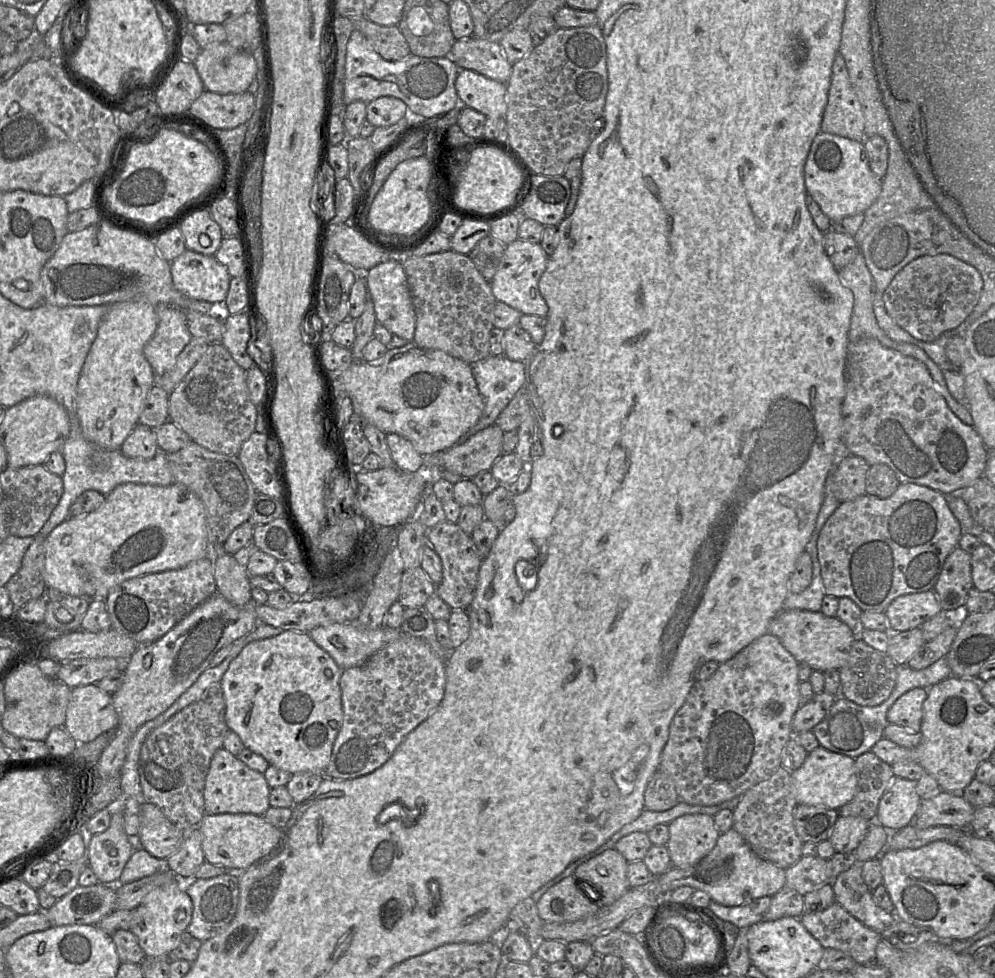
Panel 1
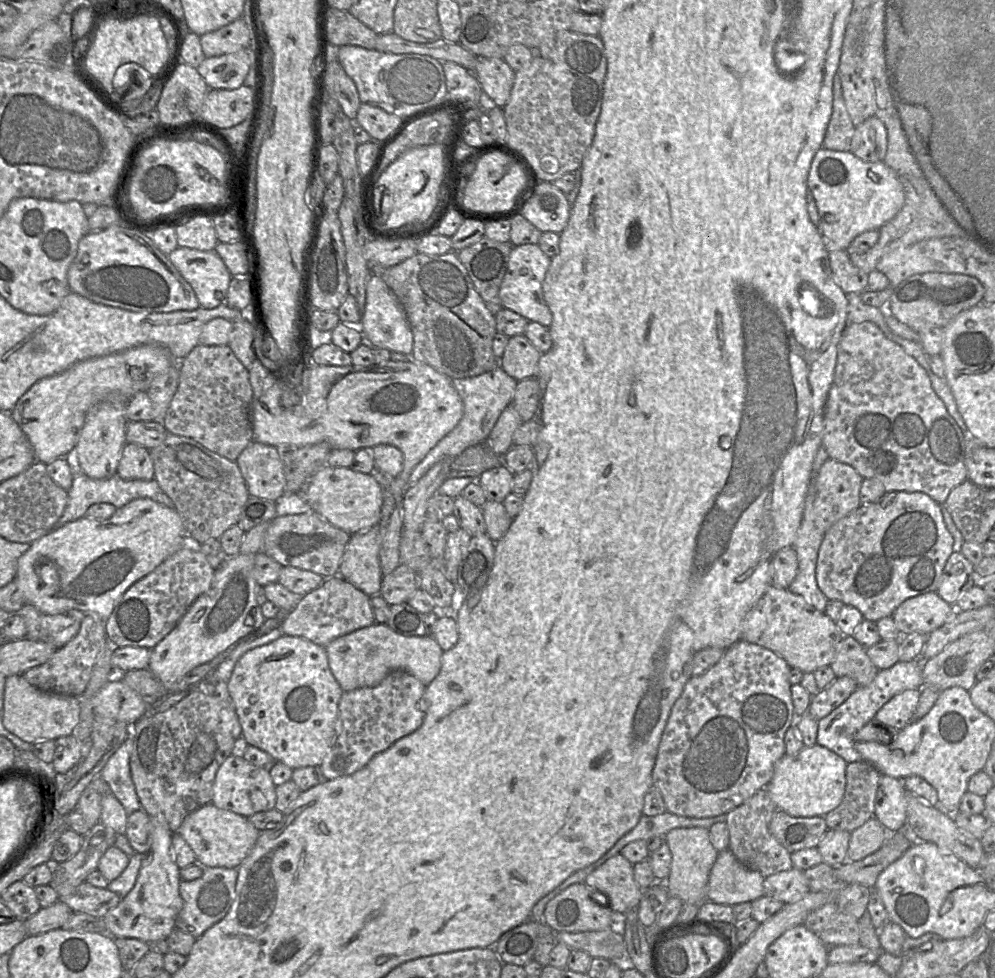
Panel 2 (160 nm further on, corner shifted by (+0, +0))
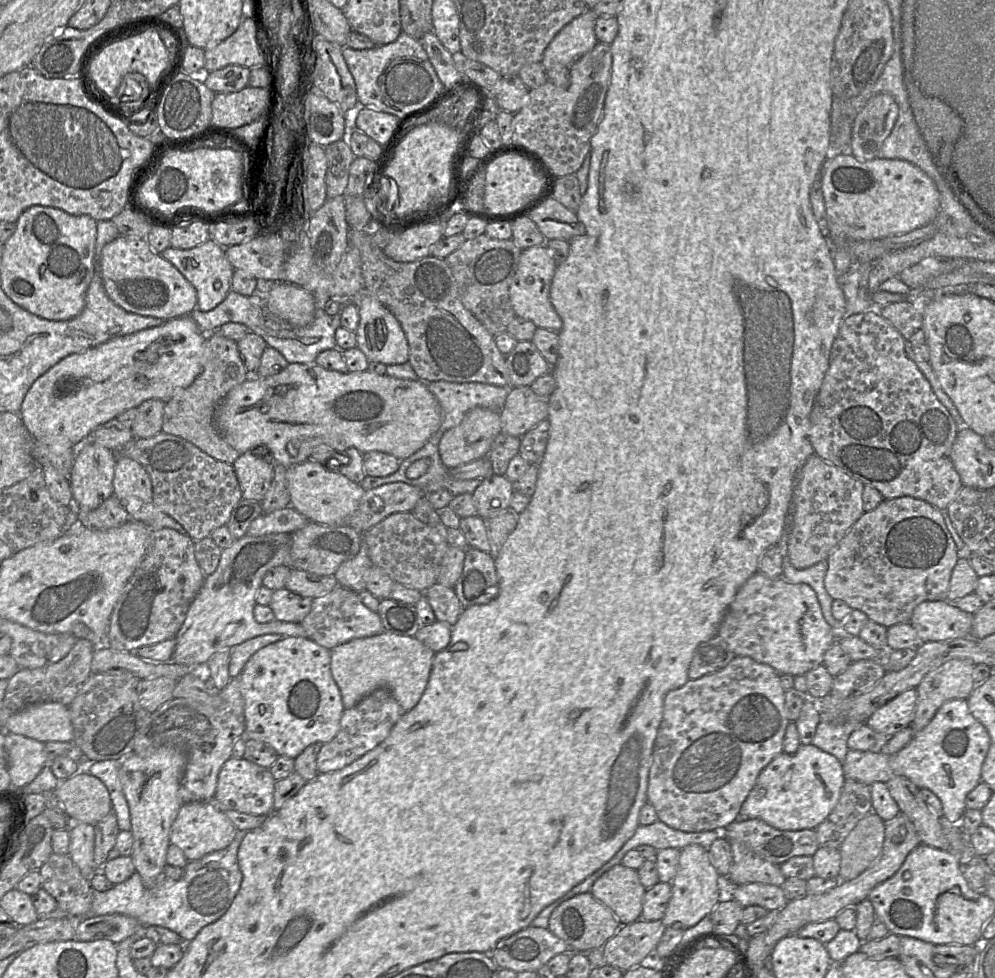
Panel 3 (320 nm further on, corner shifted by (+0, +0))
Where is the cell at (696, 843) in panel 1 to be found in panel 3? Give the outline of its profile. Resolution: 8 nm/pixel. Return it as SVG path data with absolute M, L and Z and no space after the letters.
M691 844L680 851L677 873L671 882L672 895L662 922L666 927L688 929L709 916L723 897L723 879L711 862L707 848Z

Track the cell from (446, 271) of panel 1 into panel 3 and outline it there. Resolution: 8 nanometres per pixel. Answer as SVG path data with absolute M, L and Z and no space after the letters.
M349 228L349 244L359 250L365 291L375 296L399 321L409 346L409 364L423 382L480 382L510 386L506 357L496 345L495 336L467 310L460 298L456 281L446 261L427 256L414 262L396 262L387 257L372 239L370 230Z

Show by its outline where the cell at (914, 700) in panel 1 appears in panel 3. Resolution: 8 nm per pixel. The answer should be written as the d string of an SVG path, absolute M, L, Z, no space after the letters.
M908 689L876 710L866 724L874 731L892 737L911 726L917 707L916 689Z

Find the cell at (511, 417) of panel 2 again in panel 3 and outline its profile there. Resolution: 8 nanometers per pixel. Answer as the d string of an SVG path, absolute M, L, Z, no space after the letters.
M530 386L510 387L500 410L502 433L522 437L543 420L547 420L547 398L538 396Z

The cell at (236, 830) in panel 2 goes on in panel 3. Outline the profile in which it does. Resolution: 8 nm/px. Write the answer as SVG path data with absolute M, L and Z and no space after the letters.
M189 802L182 804L170 829L170 843L179 847L188 861L226 848L238 829L214 802Z

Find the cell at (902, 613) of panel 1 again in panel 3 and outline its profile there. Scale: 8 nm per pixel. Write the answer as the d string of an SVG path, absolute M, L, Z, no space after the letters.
M947 600L924 601L915 607L909 622L920 642L953 640L971 635L973 614L960 610L954 602Z

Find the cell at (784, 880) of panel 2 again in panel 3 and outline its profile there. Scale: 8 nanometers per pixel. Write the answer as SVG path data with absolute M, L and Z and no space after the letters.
M746 883L732 888L725 888L725 894L731 894L733 899L738 901L743 907L758 905L770 910L781 910L788 902L781 886L766 883Z

